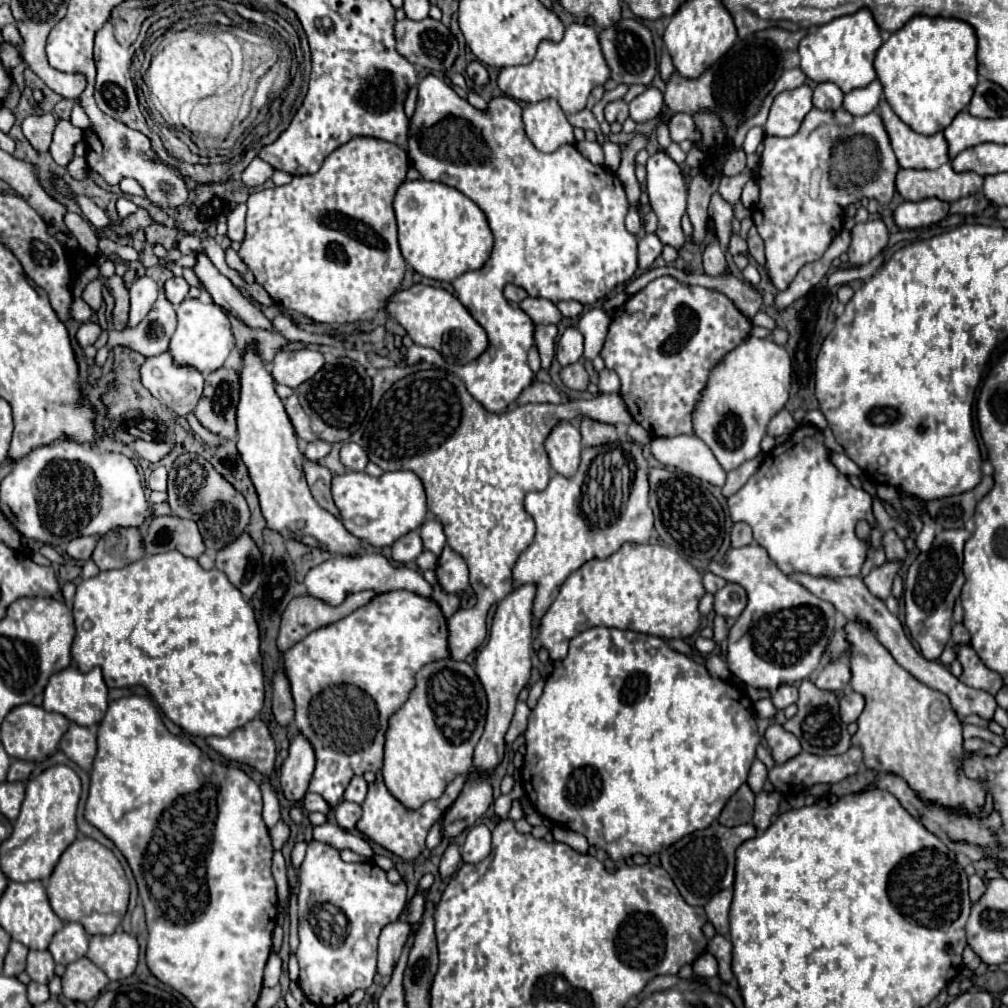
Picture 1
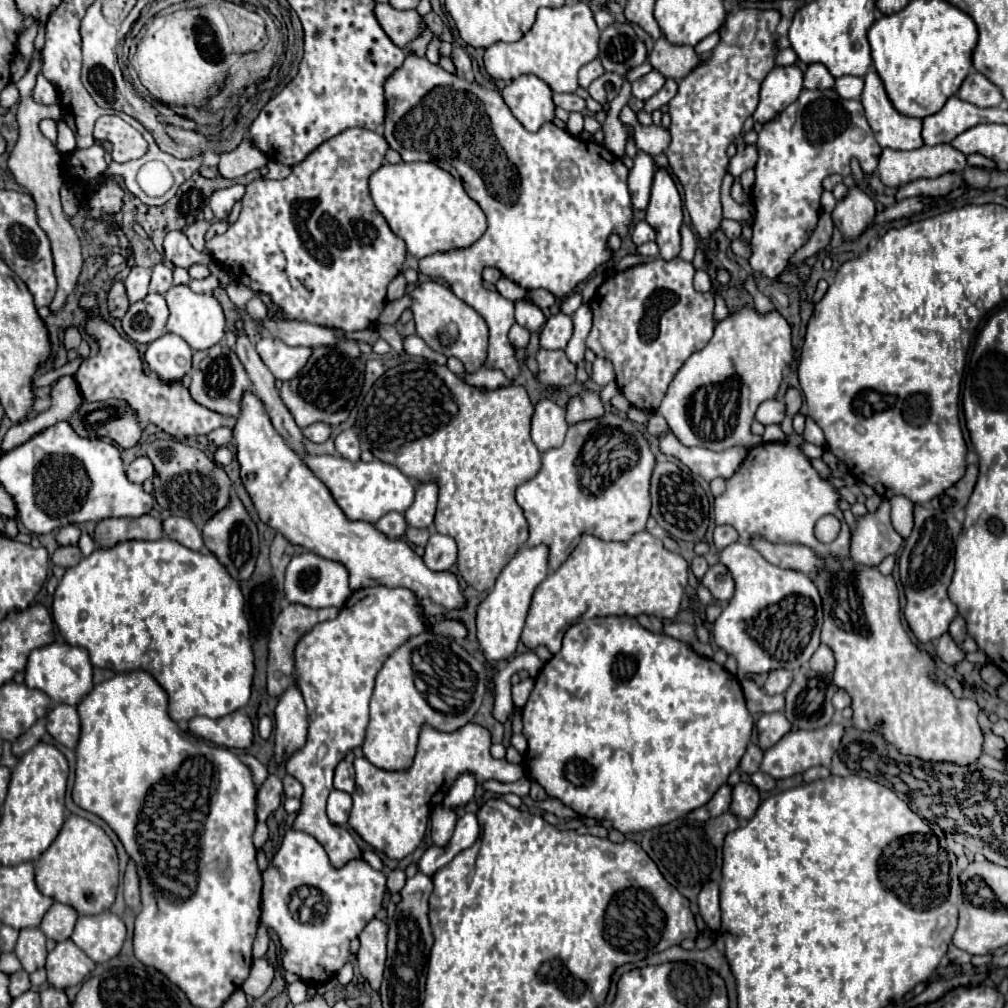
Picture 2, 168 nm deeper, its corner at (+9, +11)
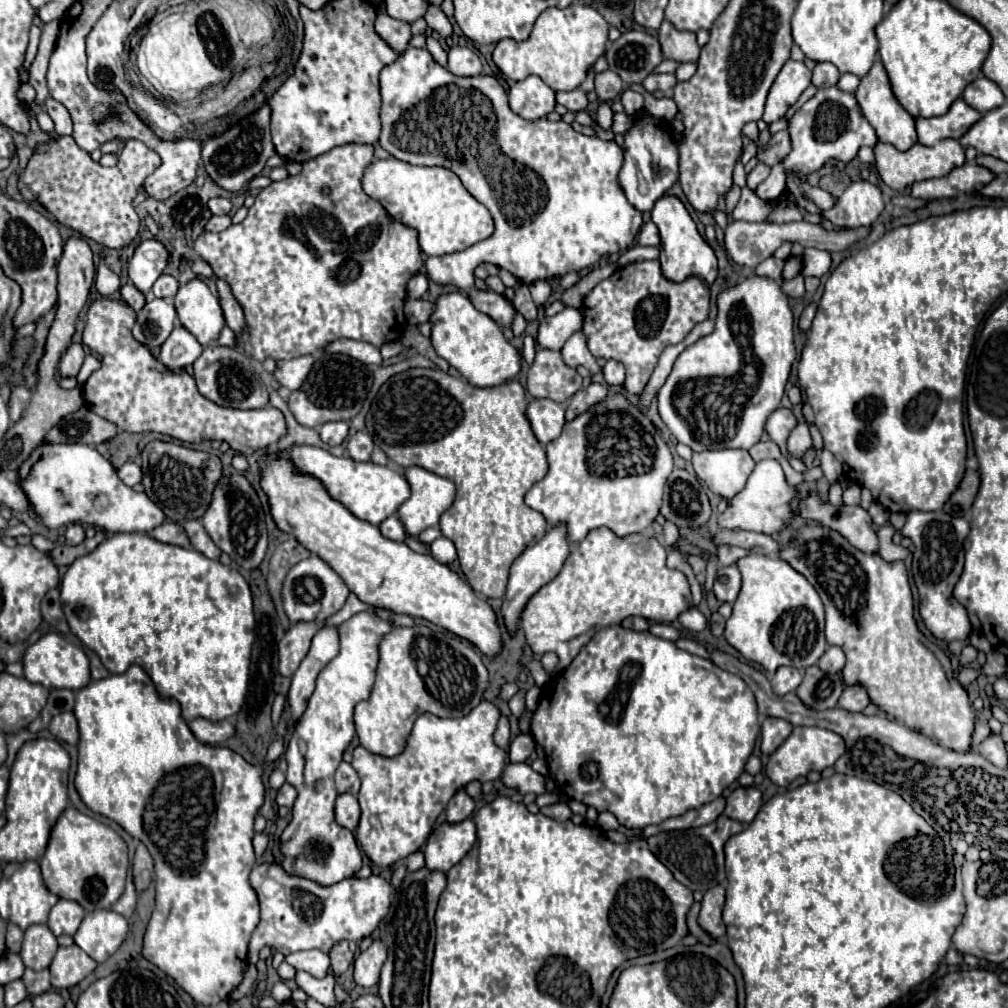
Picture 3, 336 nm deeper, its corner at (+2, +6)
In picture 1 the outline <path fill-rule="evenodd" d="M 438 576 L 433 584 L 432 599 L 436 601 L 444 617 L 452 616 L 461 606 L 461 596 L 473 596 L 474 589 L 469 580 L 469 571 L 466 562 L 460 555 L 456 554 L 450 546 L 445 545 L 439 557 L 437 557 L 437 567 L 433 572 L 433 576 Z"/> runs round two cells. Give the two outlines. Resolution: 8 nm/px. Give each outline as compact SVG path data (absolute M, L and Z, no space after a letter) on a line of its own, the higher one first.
M445 545L439 557L433 576L438 576L435 584L447 594L461 596L473 596L474 589L469 580L469 571L466 562L456 554L450 546Z
M433 584L433 591L431 597L444 614L444 617L452 616L455 614L459 607L461 606L461 600L459 595L456 594L447 594L447 592L443 592L442 588L439 587L437 584Z

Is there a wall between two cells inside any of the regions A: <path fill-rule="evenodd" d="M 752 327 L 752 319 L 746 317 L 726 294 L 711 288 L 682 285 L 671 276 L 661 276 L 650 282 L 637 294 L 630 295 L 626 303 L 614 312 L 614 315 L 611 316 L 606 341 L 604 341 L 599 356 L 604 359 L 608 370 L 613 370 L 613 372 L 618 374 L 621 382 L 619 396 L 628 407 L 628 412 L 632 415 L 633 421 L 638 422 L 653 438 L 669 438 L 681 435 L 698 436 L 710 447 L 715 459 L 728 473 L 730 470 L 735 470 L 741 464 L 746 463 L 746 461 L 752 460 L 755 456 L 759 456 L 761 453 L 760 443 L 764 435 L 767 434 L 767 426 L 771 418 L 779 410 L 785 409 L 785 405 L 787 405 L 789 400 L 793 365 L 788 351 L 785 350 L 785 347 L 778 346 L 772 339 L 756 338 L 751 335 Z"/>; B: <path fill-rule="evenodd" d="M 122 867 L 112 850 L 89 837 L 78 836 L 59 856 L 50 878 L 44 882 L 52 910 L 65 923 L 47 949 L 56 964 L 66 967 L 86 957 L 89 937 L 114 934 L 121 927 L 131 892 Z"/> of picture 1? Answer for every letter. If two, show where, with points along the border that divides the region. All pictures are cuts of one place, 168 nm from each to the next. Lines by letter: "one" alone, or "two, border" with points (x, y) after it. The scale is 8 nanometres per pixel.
A: two, border (751, 336), (737, 345), (709, 373), (708, 383), (693, 411), (692, 423), (695, 434)
B: two, border (65, 923), (67, 921), (77, 921), (88, 937)

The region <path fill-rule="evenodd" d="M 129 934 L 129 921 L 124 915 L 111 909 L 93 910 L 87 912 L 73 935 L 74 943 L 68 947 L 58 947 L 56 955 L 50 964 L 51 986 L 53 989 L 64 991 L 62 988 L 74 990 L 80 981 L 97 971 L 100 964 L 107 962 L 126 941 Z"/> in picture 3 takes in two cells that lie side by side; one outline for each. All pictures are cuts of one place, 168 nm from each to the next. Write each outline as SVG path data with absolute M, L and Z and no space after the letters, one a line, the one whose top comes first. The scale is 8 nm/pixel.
M111 909L87 912L73 935L74 943L97 963L107 962L126 941L129 921Z
M77 944L58 947L49 967L51 986L55 990L64 991L62 988L72 988L69 990L72 991L80 981L97 971L98 968L100 964L90 958Z

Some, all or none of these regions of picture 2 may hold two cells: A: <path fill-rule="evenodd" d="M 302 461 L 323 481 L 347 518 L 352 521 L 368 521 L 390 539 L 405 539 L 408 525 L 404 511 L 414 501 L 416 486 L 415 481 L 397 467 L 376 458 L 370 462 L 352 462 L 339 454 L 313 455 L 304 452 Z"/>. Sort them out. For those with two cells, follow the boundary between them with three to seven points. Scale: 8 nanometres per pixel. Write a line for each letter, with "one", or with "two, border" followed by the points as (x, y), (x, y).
A: two, border (403, 514), (397, 511), (386, 512), (373, 523)

